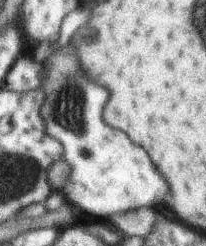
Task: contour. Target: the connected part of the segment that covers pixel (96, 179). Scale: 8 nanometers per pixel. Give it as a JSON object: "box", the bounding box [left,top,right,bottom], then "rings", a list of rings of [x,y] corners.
{"box":[42,44,170,220],"rings":[[[68,44],[62,47],[60,55],[55,61],[47,59],[44,62],[47,72],[42,88],[47,92],[43,107],[47,131],[64,145],[64,160],[68,161],[71,166],[71,177],[63,190],[68,203],[94,217],[107,220],[114,214],[124,214],[124,212],[138,210],[138,208],[156,208],[162,202],[162,196],[166,196],[170,192],[170,184],[164,180],[162,172],[154,166],[150,154],[142,146],[134,144],[126,132],[110,128],[104,122],[102,112],[110,98],[110,92],[104,86],[92,84],[86,78],[86,74],[80,70],[80,62],[66,46]]]}

